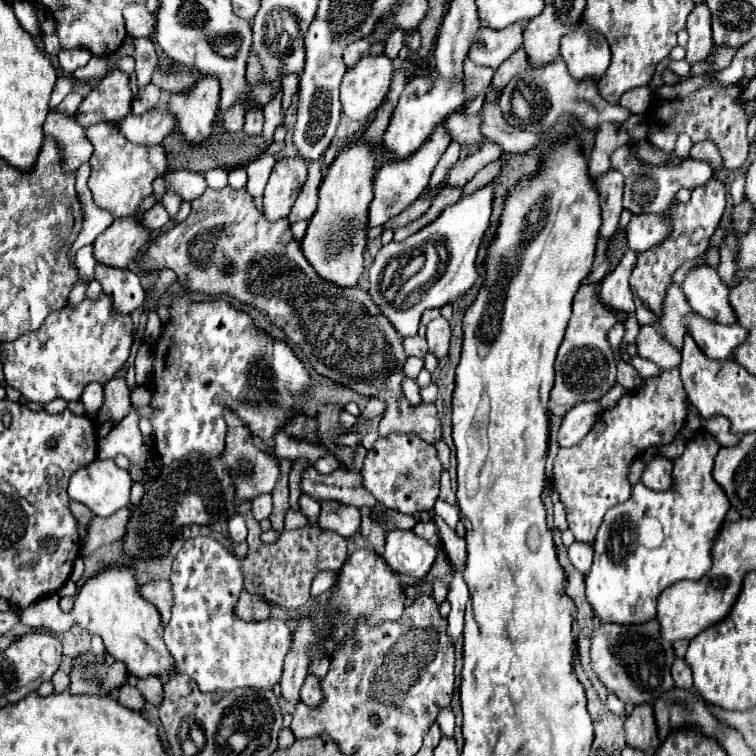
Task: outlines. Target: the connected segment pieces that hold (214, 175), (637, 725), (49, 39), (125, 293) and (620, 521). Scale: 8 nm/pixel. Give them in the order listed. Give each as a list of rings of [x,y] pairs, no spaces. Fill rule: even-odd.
[[[210,170],[204,174],[204,178],[208,182],[208,188],[222,190],[228,186],[228,172],[226,170]]]
[[[640,704],[634,708],[634,712],[624,720],[626,728],[626,744],[642,750],[642,752],[654,752],[660,746],[658,734],[656,734],[656,724],[654,724],[654,714],[650,704]]]
[[[46,34],[44,38],[42,38],[42,42],[44,42],[44,50],[46,50],[46,54],[48,56],[58,56],[60,54],[60,44],[58,44],[58,40],[56,40],[56,34]]]
[[[96,264],[94,278],[102,284],[104,294],[112,300],[114,308],[122,314],[134,312],[144,300],[140,278],[130,270],[104,268],[104,264]]]
[[[698,432],[686,442],[686,450],[674,460],[672,488],[654,492],[634,484],[626,502],[610,508],[594,540],[594,562],[588,572],[588,602],[600,620],[616,624],[640,624],[656,616],[658,594],[680,580],[698,580],[712,566],[712,546],[730,502],[712,478],[718,440]],[[638,516],[654,516],[660,522],[662,542],[656,548],[638,542]]]

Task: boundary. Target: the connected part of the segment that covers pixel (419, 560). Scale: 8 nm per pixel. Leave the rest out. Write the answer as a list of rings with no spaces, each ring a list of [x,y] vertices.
[[[396,528],[396,530],[388,532],[388,536],[384,540],[382,558],[398,574],[422,578],[430,570],[430,566],[436,558],[436,546],[414,536],[412,532]]]

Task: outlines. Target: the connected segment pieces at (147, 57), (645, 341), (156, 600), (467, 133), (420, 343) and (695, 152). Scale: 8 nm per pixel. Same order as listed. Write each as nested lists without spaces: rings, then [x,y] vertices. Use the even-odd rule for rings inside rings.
[[[148,38],[136,40],[134,60],[136,60],[138,86],[144,88],[146,84],[152,82],[152,74],[154,74],[154,70],[156,70],[156,66],[158,66],[158,56],[156,56],[156,50],[154,50],[152,40],[148,40]]]
[[[642,326],[636,338],[638,354],[646,360],[652,360],[656,366],[678,366],[680,364],[680,350],[672,348],[666,340],[662,340],[652,326]]]
[[[152,580],[139,588],[141,596],[154,604],[162,616],[162,622],[166,624],[170,620],[170,606],[172,606],[172,596],[170,596],[170,582],[168,580]]]
[[[450,114],[448,116],[448,130],[454,140],[460,142],[462,146],[462,156],[468,156],[468,148],[477,145],[478,149],[482,146],[482,116],[480,114]]]
[[[418,334],[412,336],[412,338],[404,338],[404,348],[406,348],[408,356],[418,356],[418,358],[424,358],[424,354],[428,352],[426,350],[426,340]]]
[[[698,142],[690,148],[690,156],[692,160],[708,160],[712,164],[714,170],[722,168],[722,160],[720,160],[720,154],[716,150],[716,146],[712,142]]]

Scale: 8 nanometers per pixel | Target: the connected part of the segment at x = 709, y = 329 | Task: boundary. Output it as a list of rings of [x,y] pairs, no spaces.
[[[686,314],[684,316],[684,328],[686,332],[696,340],[698,348],[716,360],[724,360],[724,358],[732,358],[734,356],[734,348],[738,344],[742,344],[748,336],[748,332],[740,326],[740,324],[730,324],[730,326],[722,326],[722,324],[712,324],[710,320],[704,320],[702,316]]]

